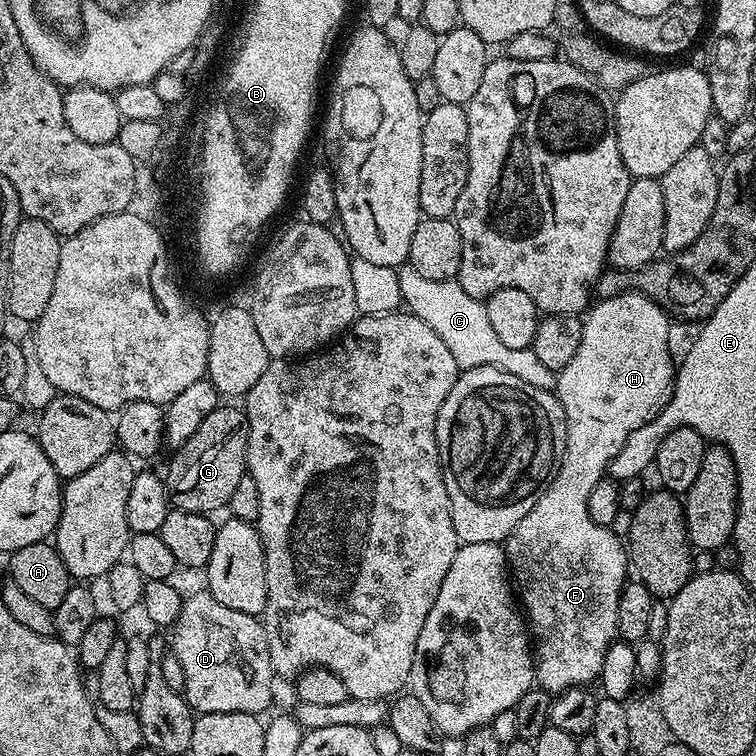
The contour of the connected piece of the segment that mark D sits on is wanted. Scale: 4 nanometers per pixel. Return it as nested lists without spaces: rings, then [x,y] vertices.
[[[207,590],[184,596],[184,605],[178,614],[175,624],[170,629],[171,655],[182,662],[184,675],[184,691],[182,693],[193,713],[205,712],[251,712],[264,714],[268,703],[272,700],[272,680],[274,673],[270,662],[268,639],[264,633],[264,625],[255,616],[232,610],[222,605]]]

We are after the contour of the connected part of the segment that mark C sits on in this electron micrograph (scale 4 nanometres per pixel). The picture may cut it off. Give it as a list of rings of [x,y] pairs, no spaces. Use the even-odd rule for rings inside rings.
[[[407,263],[398,271],[398,286],[402,286],[403,307],[422,318],[422,322],[426,322],[426,326],[446,342],[450,354],[454,354],[457,369],[494,366],[498,370],[506,370],[506,374],[514,374],[514,378],[522,378],[522,382],[530,382],[530,386],[538,386],[547,392],[555,389],[557,373],[540,362],[531,348],[510,350],[510,346],[505,346],[491,326],[484,300],[470,298],[456,280],[422,278],[422,274]]]

